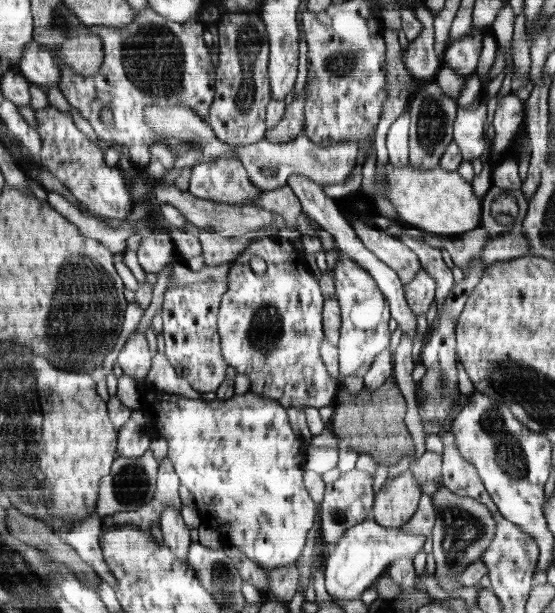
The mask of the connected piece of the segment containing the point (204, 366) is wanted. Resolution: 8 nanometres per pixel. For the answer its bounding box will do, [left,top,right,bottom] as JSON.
[161,279,228,393]

